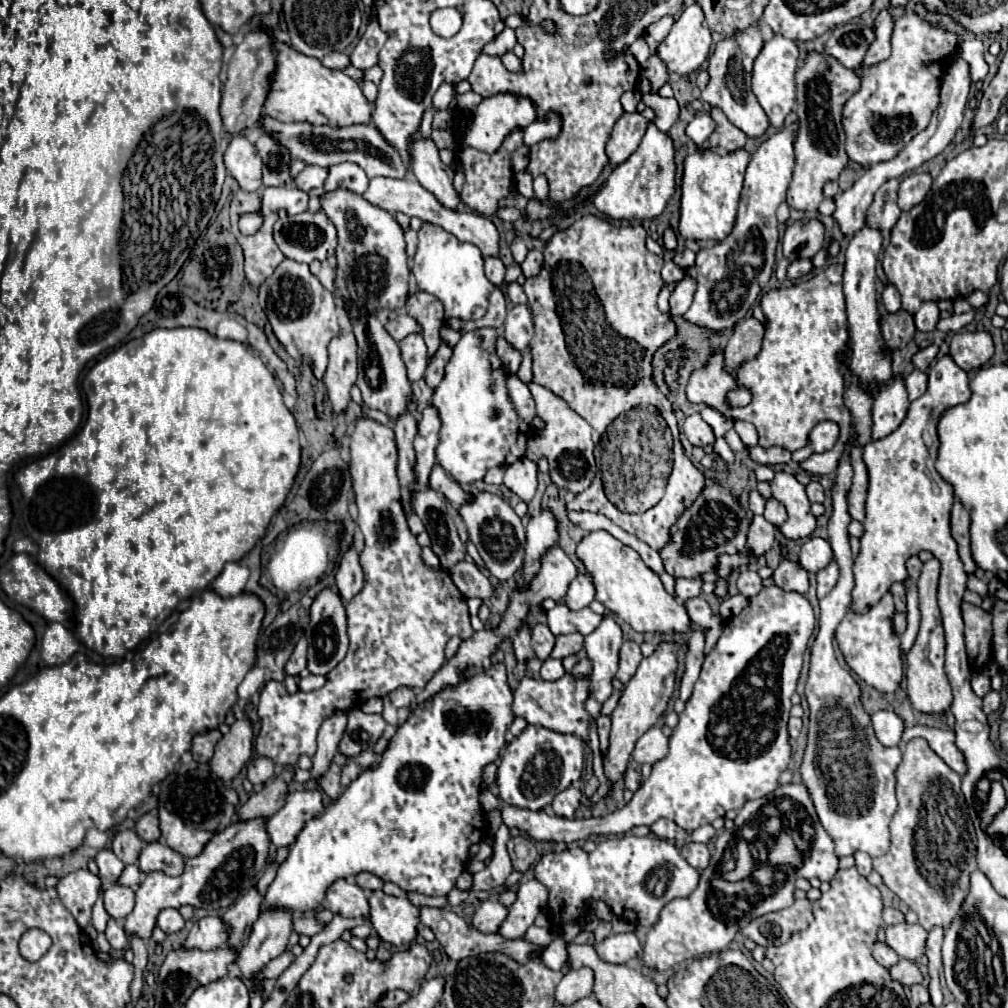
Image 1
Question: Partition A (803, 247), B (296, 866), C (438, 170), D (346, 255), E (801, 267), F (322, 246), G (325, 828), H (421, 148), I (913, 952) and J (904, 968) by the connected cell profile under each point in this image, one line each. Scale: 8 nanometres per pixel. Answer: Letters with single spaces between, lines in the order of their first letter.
A
B G
C H
D
E
F
I
J

